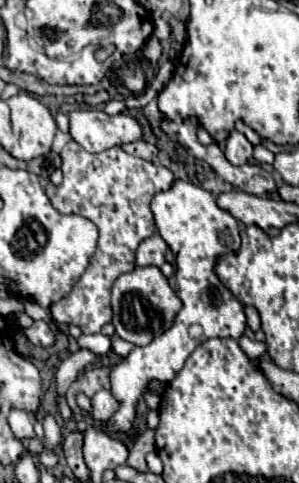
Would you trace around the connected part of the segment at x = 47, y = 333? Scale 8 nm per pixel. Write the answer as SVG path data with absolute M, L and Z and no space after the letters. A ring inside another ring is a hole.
M43 320L33 322L33 326L29 326L29 328L19 328L19 330L21 330L21 332L27 336L27 340L29 340L31 344L35 344L35 346L47 348L47 346L53 346L53 344L55 344L55 334L51 332L49 324L43 322Z

